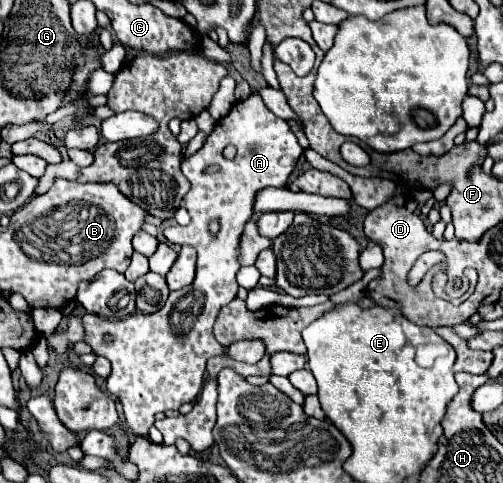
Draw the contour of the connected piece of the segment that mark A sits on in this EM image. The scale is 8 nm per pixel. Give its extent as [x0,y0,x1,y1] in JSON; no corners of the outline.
[83,94,303,436]

